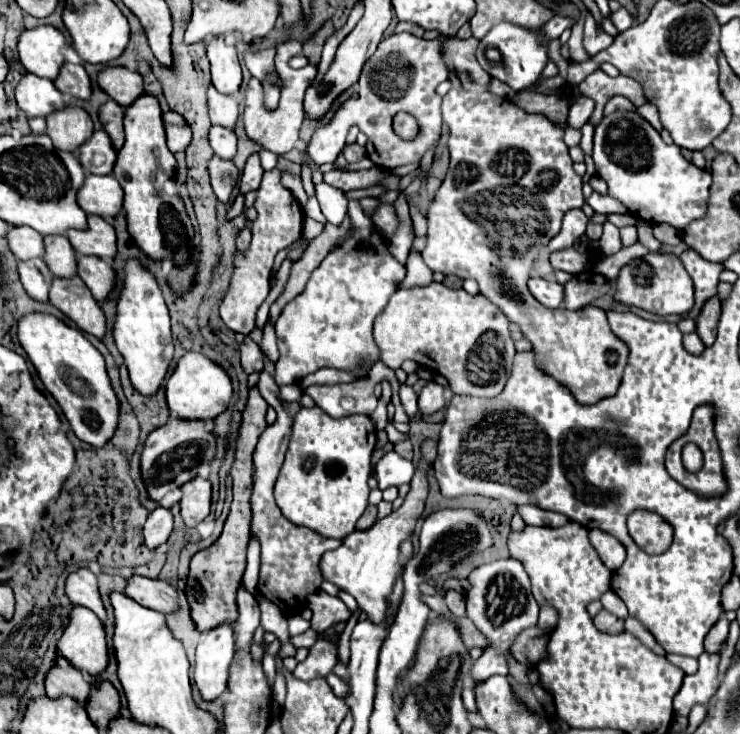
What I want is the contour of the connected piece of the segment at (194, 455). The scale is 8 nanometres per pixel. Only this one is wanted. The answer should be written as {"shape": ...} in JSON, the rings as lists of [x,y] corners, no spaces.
{"shape":[[[170,418],[162,428],[154,430],[144,444],[144,450],[140,454],[140,474],[146,484],[146,494],[160,502],[170,490],[180,488],[188,480],[196,476],[196,466],[200,462],[212,462],[216,452],[216,440],[210,432],[204,430],[204,422],[194,420],[180,420]]]}

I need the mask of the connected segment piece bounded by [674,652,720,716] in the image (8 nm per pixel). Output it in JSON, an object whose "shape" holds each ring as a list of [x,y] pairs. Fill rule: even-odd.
{"shape":[[[704,652],[698,658],[698,662],[700,662],[698,672],[684,678],[684,684],[674,698],[674,710],[680,716],[688,716],[690,708],[694,704],[708,704],[708,700],[718,690],[718,684],[720,684],[720,676],[718,676],[720,654]]]}

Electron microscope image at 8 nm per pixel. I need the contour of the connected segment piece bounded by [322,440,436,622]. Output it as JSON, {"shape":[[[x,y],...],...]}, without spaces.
{"shape":[[[426,440],[422,446],[422,456],[424,464],[416,470],[412,482],[410,482],[410,492],[404,500],[404,504],[394,510],[390,516],[384,520],[378,520],[372,528],[368,530],[354,530],[342,540],[342,546],[326,552],[322,558],[322,574],[326,580],[334,582],[338,588],[348,590],[356,600],[358,606],[368,614],[372,622],[384,620],[386,616],[386,596],[392,592],[396,574],[400,570],[400,542],[408,540],[414,532],[416,520],[420,518],[424,510],[424,502],[428,496],[428,482],[426,482],[426,462],[434,462],[436,458],[436,442]]]}

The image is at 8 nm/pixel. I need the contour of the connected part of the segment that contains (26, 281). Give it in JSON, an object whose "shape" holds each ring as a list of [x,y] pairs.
{"shape":[[[42,258],[38,260],[26,260],[26,262],[18,262],[18,274],[20,274],[20,282],[26,288],[26,292],[40,302],[48,302],[48,290],[52,284],[52,274],[48,270],[48,266],[44,264]]]}

